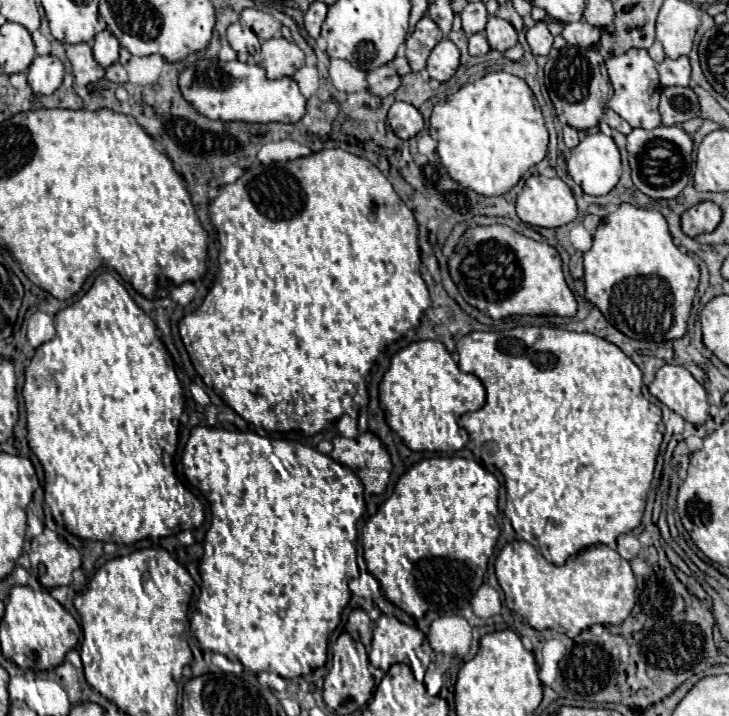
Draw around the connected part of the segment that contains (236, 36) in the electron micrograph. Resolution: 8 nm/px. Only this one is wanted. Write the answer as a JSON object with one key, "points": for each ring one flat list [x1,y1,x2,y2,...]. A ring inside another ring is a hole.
{"points":[[238,22,228,28,226,36,228,36,228,42,230,42,232,50,236,50,238,54,254,54,261,47,256,34,250,28,244,27]]}

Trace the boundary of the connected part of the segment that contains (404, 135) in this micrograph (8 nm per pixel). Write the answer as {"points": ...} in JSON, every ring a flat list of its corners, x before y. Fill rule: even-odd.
{"points":[[394,102,392,108,388,110,388,124,394,130,394,134,402,140,408,140,416,136,424,128,422,114,418,108,414,108,408,102]]}

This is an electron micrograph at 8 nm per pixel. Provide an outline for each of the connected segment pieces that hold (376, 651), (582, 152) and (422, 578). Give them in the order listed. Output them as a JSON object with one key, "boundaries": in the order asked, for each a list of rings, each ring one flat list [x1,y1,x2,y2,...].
{"boundaries":[[[380,616,374,624,374,638,372,638,371,650,368,653,369,661,374,668,380,668,384,672,388,672,392,664,404,662,406,666,410,666,410,670,414,672,414,676,418,681,423,681,426,670,431,663,433,650,431,649,427,637,414,626,406,626,402,622,398,622,394,616]],[[588,134,568,158,568,172,590,196,608,194,620,180,620,152,610,136]],[[434,456,434,458,426,458,422,462,418,462,416,466,412,466,396,484,394,494,378,508,376,514,371,516,365,522,365,526,361,531,361,544,363,547,363,557,368,566,368,572,380,582,384,596,388,602,392,602,394,606,398,606,400,610,404,610,406,614,410,614,412,618,422,618,426,612,438,612,438,614,460,614,464,608,470,606,472,596,478,592,478,588,482,586,486,568,488,568,488,558,494,552,496,540,500,536,500,526,496,522,498,518,498,480,492,472,488,472,484,466,480,466,474,460,466,460,466,458,446,458,446,456]]]}

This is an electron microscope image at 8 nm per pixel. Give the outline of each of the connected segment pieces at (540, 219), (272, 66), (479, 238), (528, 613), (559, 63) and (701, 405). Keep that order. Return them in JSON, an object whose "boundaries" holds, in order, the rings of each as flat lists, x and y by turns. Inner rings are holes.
{"boundaries":[[[532,174,526,178,516,200,516,212,530,226,558,228,576,220,576,200,566,182]],[[270,38,262,44,262,66,268,78,292,76,304,64,304,52,286,38]],[[502,224,468,228,448,260,448,270,462,298,490,318,508,318,514,314,556,314,572,318,578,308,576,298,564,282,562,260,556,248,526,238]],[[514,540,502,548,494,566,496,566,496,576,500,582,501,592,507,601,507,607,516,614,520,614,536,630,550,628,550,630,556,630,574,638,582,630,590,628,592,624,620,624,628,618,628,614,634,608,634,600,636,600,634,598,634,590,636,590,634,572,626,558,622,558,616,550,604,544,586,548,578,552,576,556,568,558,566,564,556,566,552,562,546,562,544,556,532,544,524,540]],[[564,46,562,50,558,50,556,56,552,56,548,60,548,94,550,94,550,100,556,108,556,114,558,116,564,116,566,124,576,128,576,130,588,130,588,128,594,128,602,114,604,114,604,108,606,108,606,102,612,98,612,84,608,80,608,74,606,74,606,66,604,66,604,58,600,56,598,50,594,48,574,48,574,46]],[[664,364,656,372,656,378,648,388,652,396,656,396,676,414,680,414,686,422,706,422,710,408,708,394,684,366]]]}

